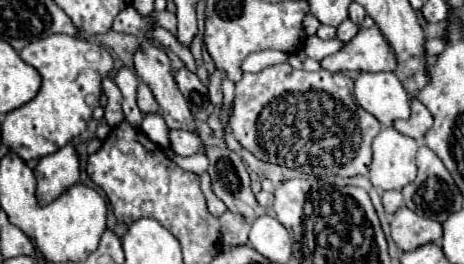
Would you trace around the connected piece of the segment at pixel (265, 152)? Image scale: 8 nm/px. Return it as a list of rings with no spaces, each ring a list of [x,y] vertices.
[[[290,64],[268,66],[258,74],[246,72],[242,76],[236,84],[230,126],[236,140],[256,158],[314,176],[366,174],[372,162],[370,144],[380,132],[380,122],[356,104],[350,76],[338,86],[334,72],[306,72]]]

